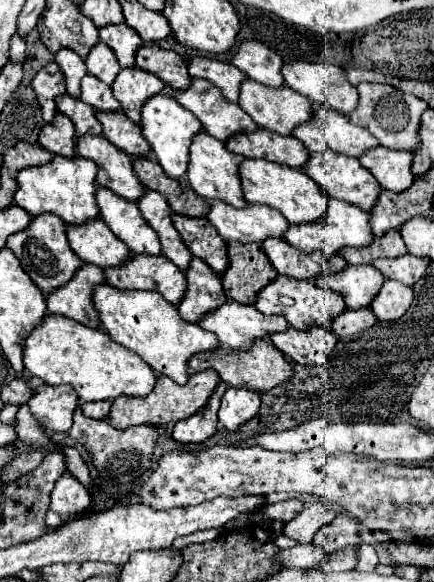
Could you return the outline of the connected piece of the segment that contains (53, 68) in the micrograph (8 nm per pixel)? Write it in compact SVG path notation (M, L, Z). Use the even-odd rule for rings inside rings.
M49 62L47 66L43 66L33 82L31 82L39 106L41 106L41 114L47 122L51 122L53 114L55 114L55 96L65 94L65 82L63 82L63 74L59 70L59 66L55 62Z

